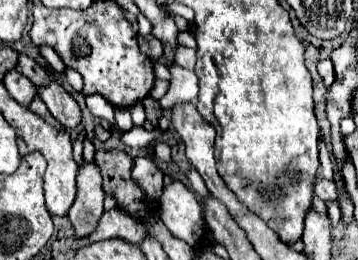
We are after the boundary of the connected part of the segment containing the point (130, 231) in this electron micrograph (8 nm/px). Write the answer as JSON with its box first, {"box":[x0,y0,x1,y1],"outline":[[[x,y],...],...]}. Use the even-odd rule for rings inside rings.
{"box":[84,208,146,244],"outline":[[[112,208],[100,216],[96,230],[90,236],[86,236],[84,242],[92,244],[108,238],[120,238],[130,244],[140,244],[140,238],[144,238],[144,234],[146,228],[134,216],[130,216],[122,208]]]}

